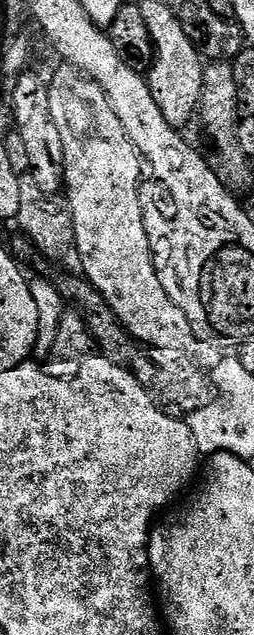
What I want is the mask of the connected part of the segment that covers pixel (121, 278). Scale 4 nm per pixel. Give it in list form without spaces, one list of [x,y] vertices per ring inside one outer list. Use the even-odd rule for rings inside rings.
[[[65,62],[62,68],[48,81],[51,98],[51,118],[59,126],[59,138],[63,138],[65,155],[64,191],[69,208],[73,211],[73,238],[75,252],[81,255],[84,279],[109,303],[111,310],[120,318],[121,324],[134,341],[151,348],[170,348],[176,352],[188,353],[195,343],[193,327],[187,322],[187,314],[179,310],[175,302],[163,290],[159,274],[153,265],[151,246],[147,230],[143,226],[141,205],[141,165],[143,163],[137,148],[125,132],[107,94],[92,76]]]

